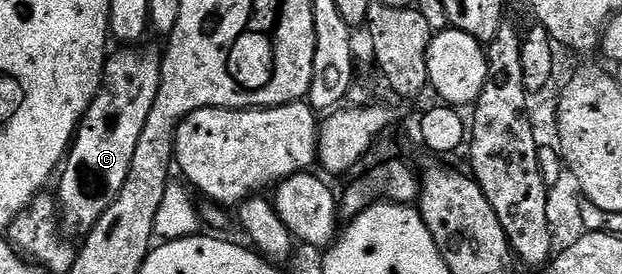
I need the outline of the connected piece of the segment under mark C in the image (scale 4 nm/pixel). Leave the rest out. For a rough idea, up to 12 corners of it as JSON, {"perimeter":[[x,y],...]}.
{"perimeter":[[106,56],[57,175],[61,227],[86,236],[121,193],[160,56]]}

